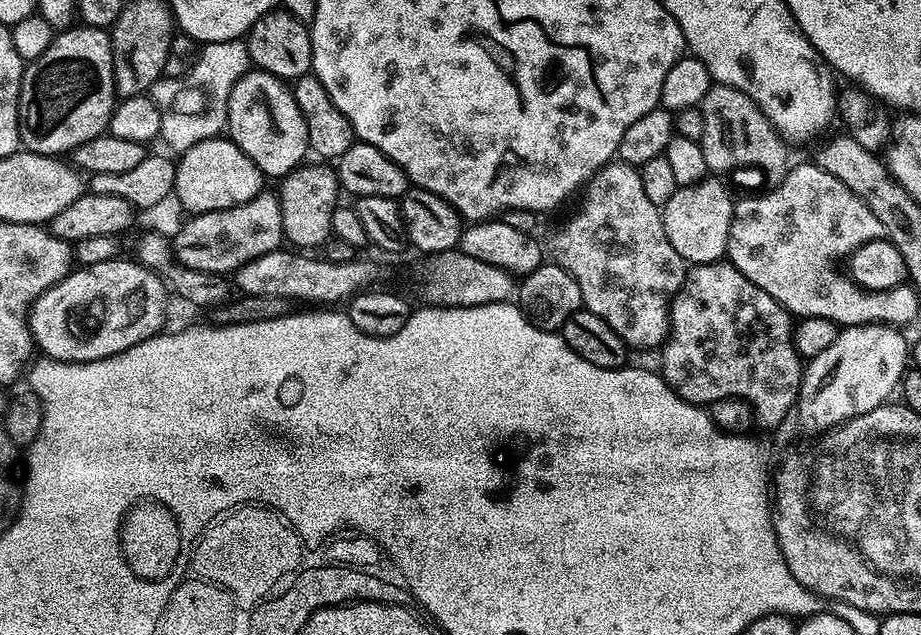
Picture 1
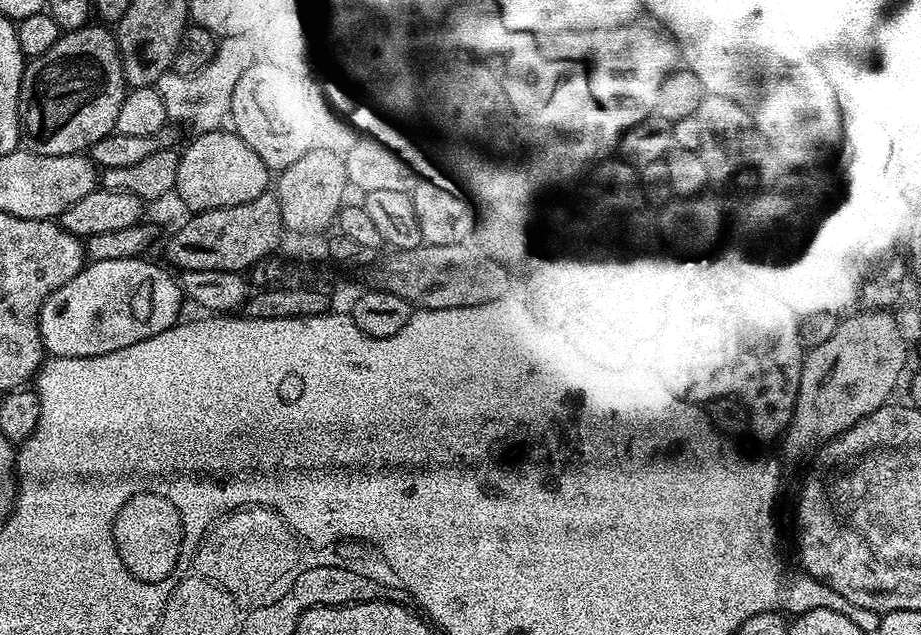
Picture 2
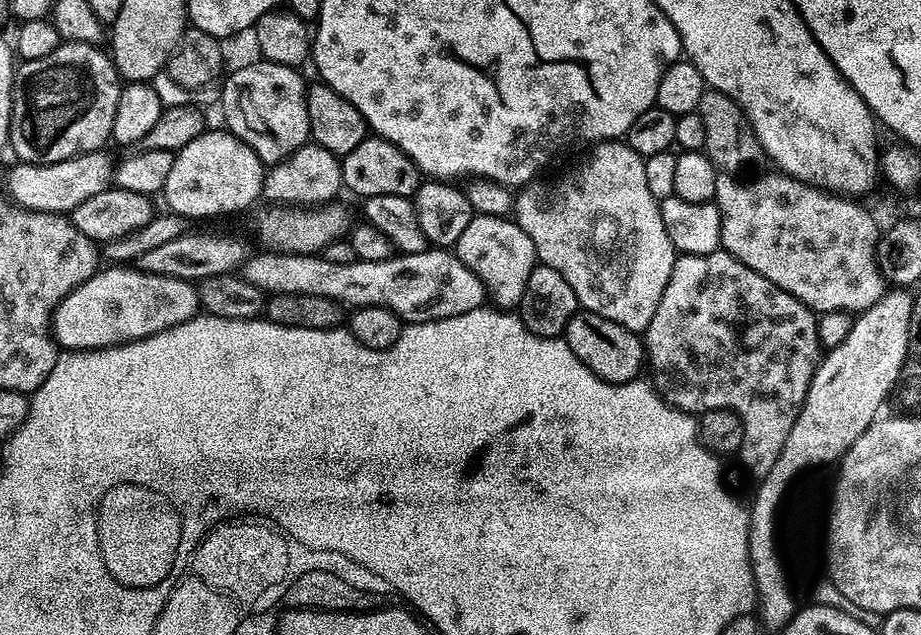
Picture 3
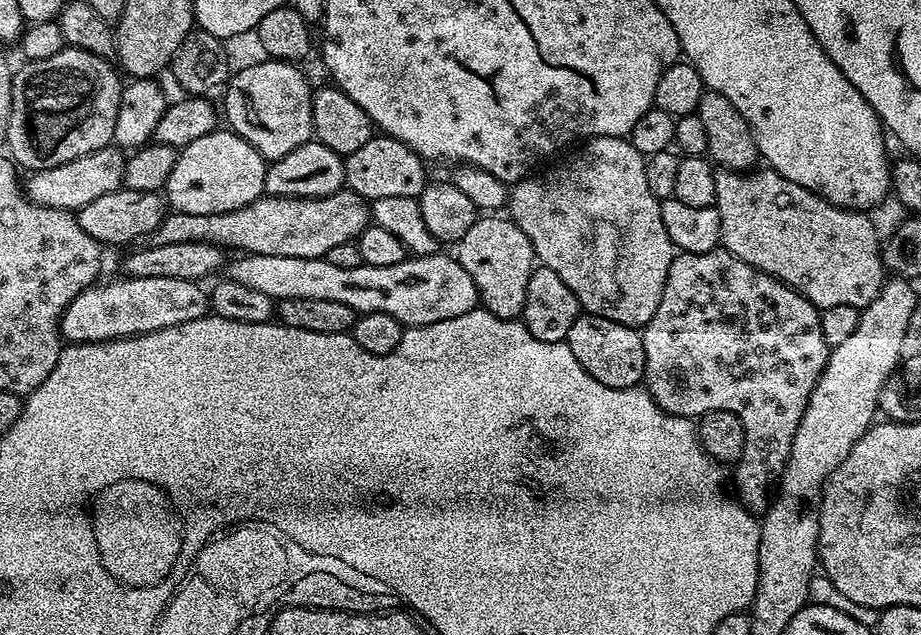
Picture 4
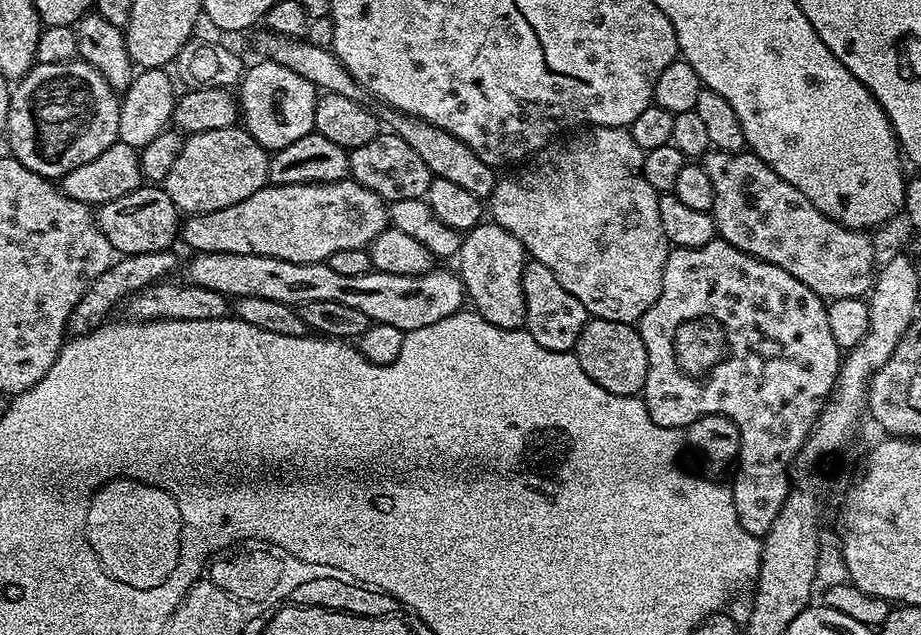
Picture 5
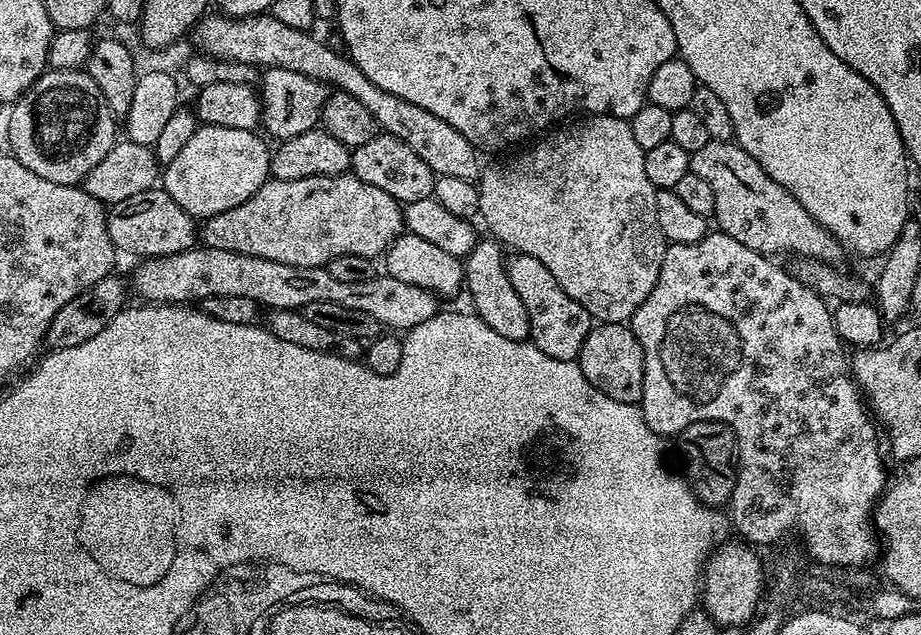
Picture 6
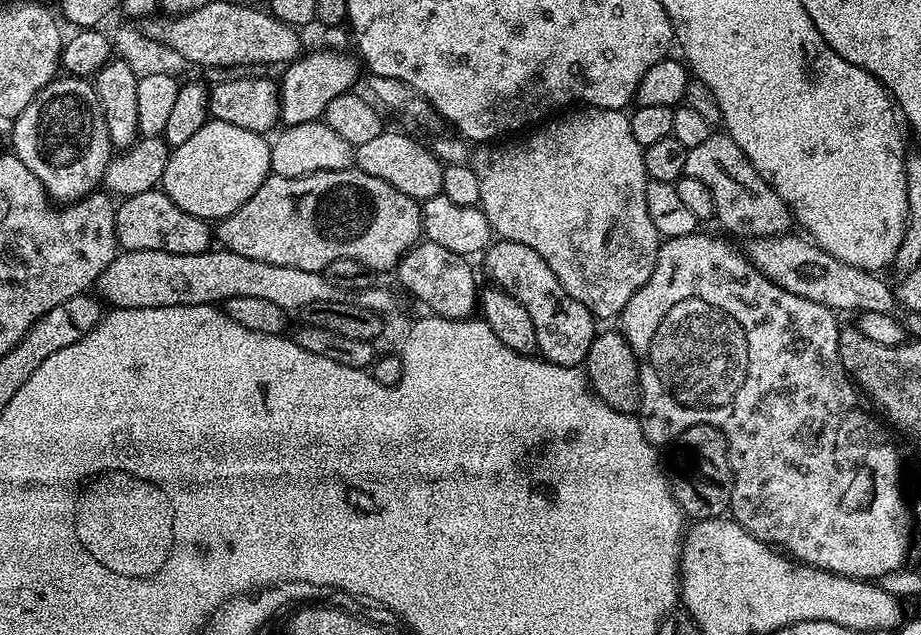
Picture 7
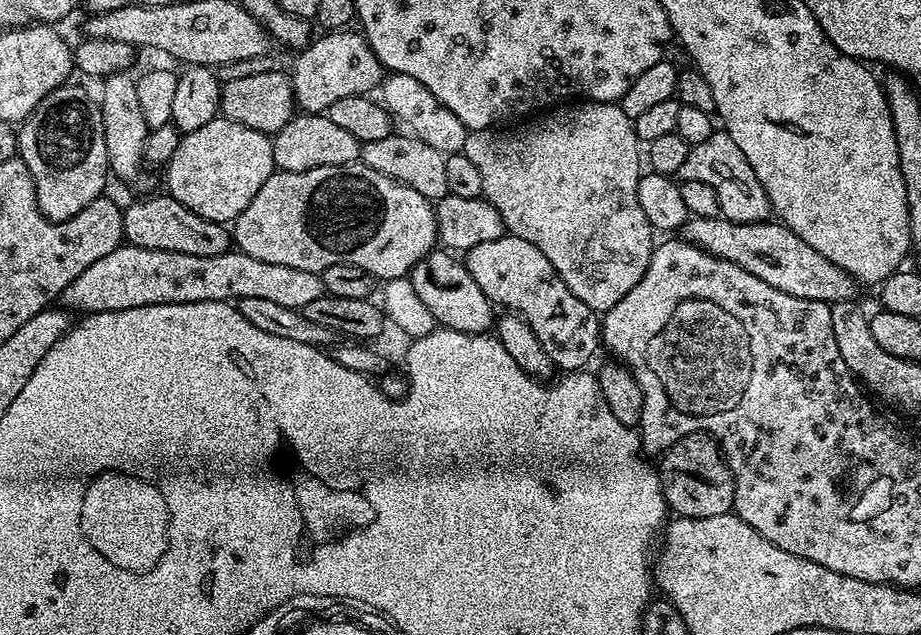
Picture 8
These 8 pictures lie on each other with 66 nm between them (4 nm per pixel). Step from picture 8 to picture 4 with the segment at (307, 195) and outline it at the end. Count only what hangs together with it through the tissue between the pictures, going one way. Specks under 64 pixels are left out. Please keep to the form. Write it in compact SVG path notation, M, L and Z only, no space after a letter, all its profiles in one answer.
M341 190L329 196L319 196L313 200L302 200L298 196L269 196L255 200L253 204L242 206L233 212L222 214L186 214L169 211L163 222L146 238L147 247L166 246L178 242L206 242L221 250L237 248L240 254L278 254L290 258L322 258L326 250L342 246L347 240L355 241L370 224L370 204L357 192Z

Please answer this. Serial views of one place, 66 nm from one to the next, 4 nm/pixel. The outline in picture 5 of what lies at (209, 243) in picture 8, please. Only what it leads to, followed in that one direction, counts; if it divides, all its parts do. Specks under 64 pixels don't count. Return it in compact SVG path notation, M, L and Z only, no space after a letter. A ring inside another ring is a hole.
M141 186L114 202L106 202L95 209L96 225L106 234L113 253L121 257L162 252L177 243L182 227L182 213L170 194L160 186ZM148 187L148 188L147 188Z

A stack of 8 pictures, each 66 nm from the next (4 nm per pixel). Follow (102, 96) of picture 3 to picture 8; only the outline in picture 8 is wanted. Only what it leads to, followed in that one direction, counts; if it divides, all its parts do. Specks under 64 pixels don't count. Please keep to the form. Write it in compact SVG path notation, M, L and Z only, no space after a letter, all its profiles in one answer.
M75 82L55 88L19 125L18 156L30 170L36 201L46 219L74 218L78 210L105 195L110 181L99 103Z

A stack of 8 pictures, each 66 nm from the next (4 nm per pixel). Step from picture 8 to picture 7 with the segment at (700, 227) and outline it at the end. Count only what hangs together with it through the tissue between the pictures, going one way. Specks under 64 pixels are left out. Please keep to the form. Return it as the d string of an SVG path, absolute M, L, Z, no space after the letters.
M781 234L778 236L754 236L747 241L746 255L751 264L763 276L770 278L778 286L798 294L800 298L810 298L818 306L826 306L837 313L892 312L897 307L893 285L883 280L883 275L867 272L858 266L850 266L834 254L826 254L811 239L803 235Z

